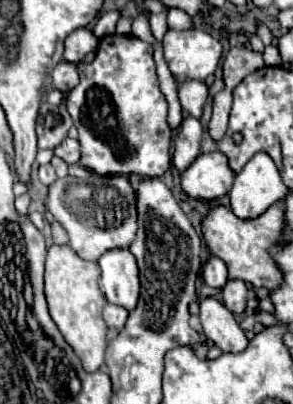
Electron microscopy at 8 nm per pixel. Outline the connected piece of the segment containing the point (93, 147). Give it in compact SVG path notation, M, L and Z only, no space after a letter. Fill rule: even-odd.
M107 35L91 63L79 63L79 85L67 95L67 111L79 131L81 165L97 175L161 177L171 165L167 101L159 89L153 47L133 35Z

